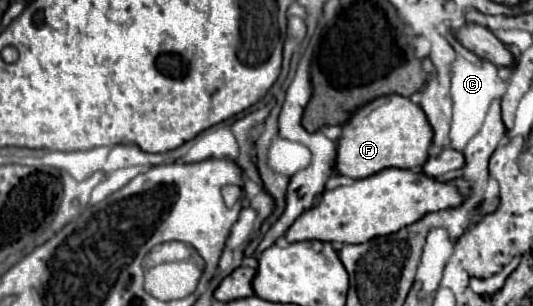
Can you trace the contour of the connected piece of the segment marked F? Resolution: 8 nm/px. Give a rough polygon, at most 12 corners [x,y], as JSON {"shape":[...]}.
{"shape":[[375,98],[343,126],[333,172],[421,170],[433,138],[421,106]]}

